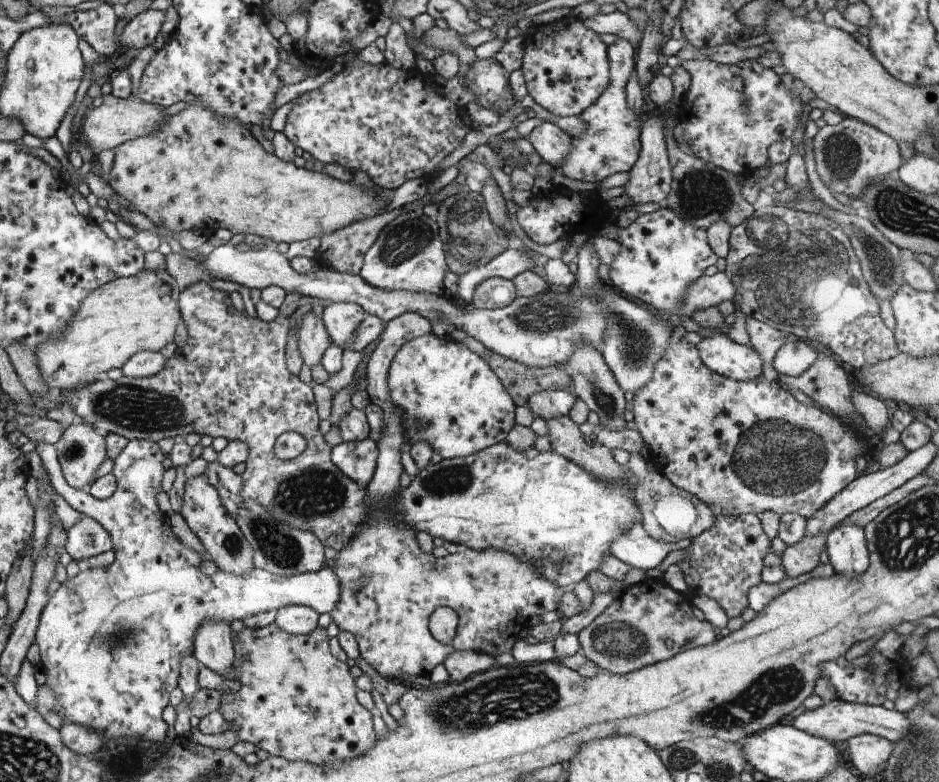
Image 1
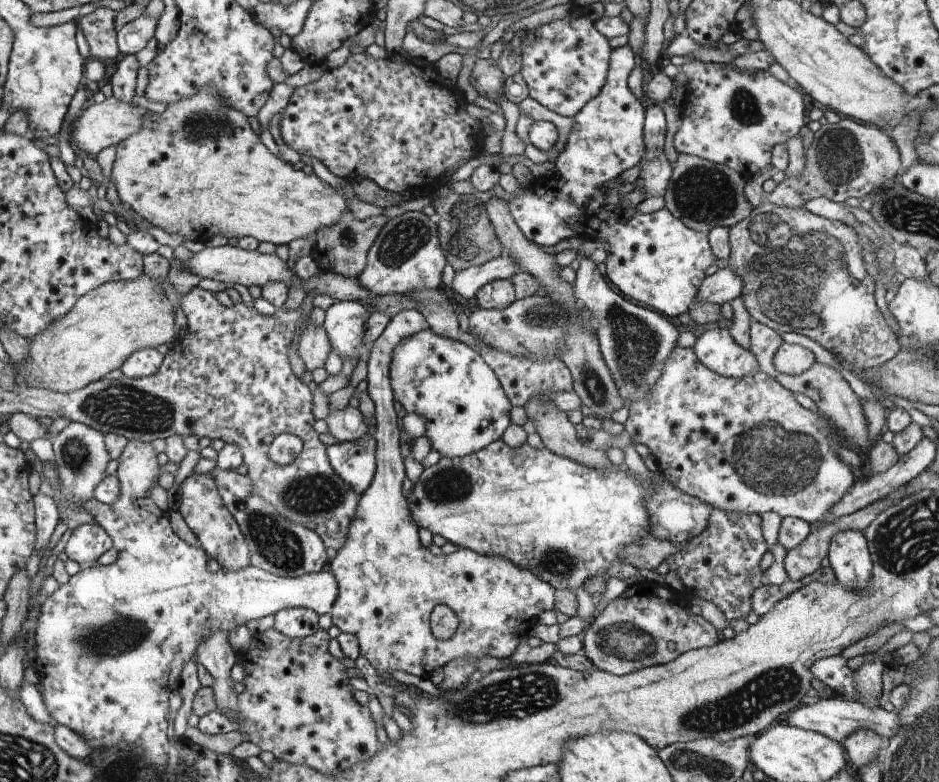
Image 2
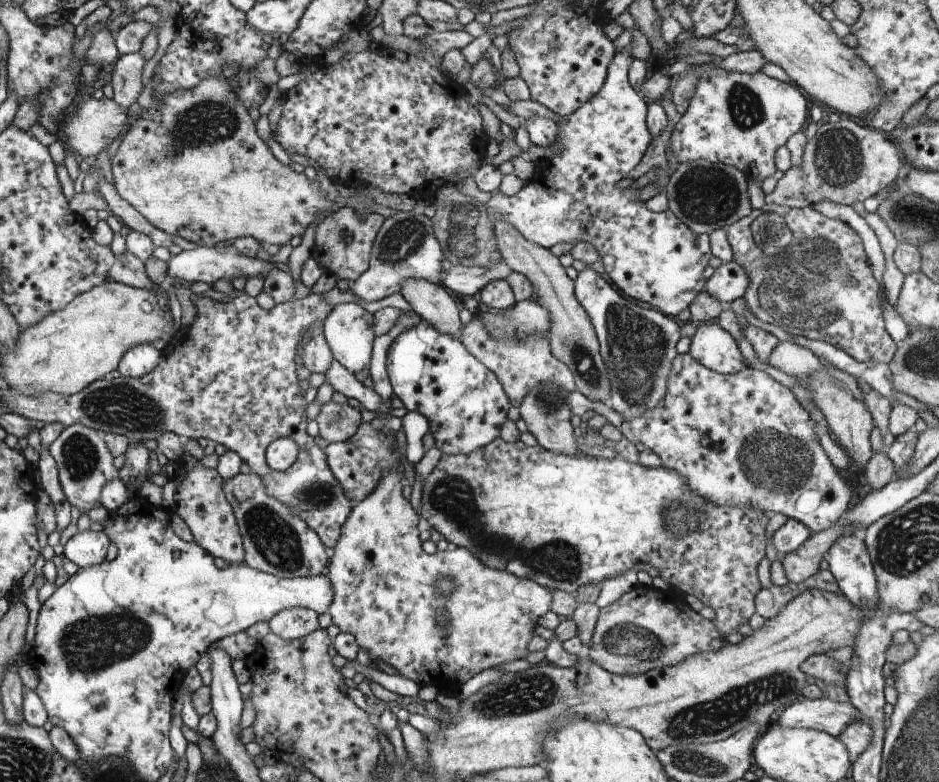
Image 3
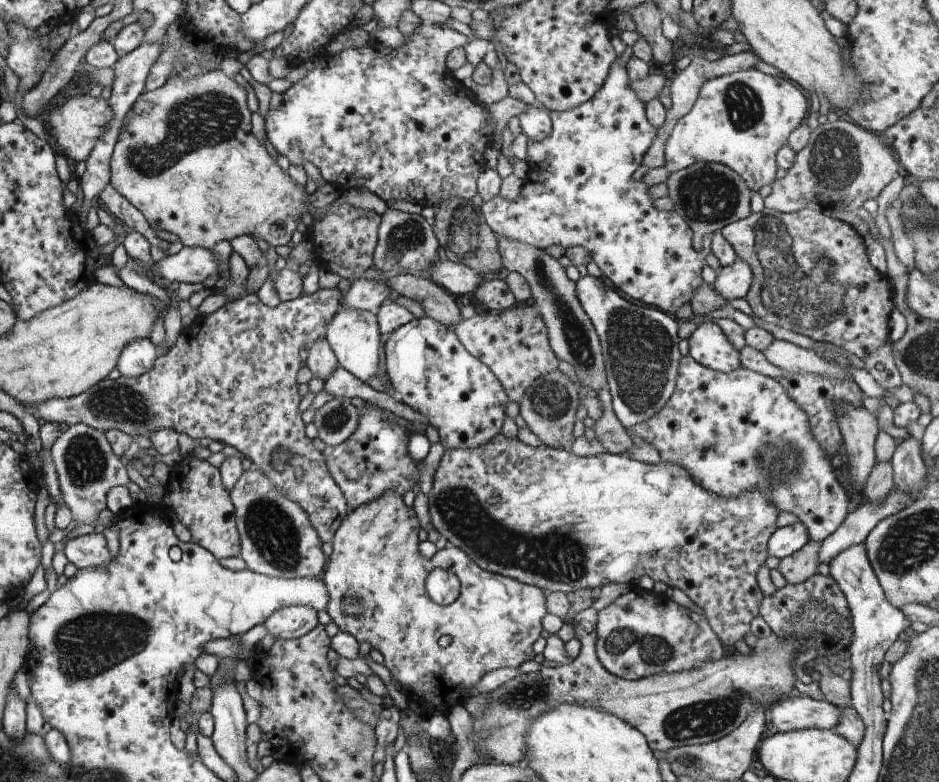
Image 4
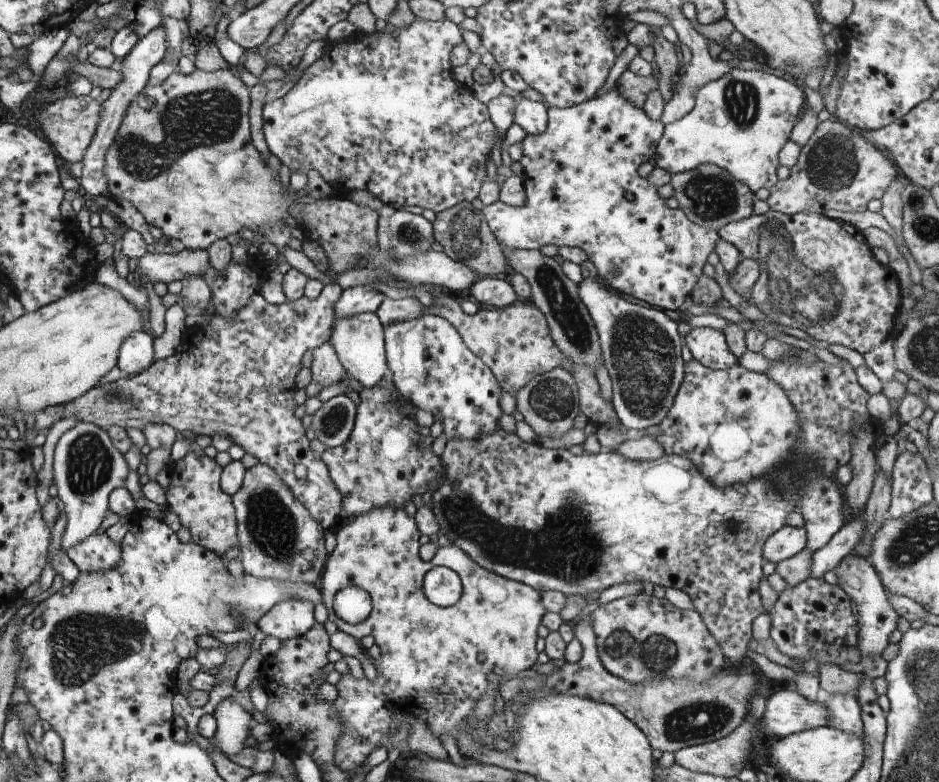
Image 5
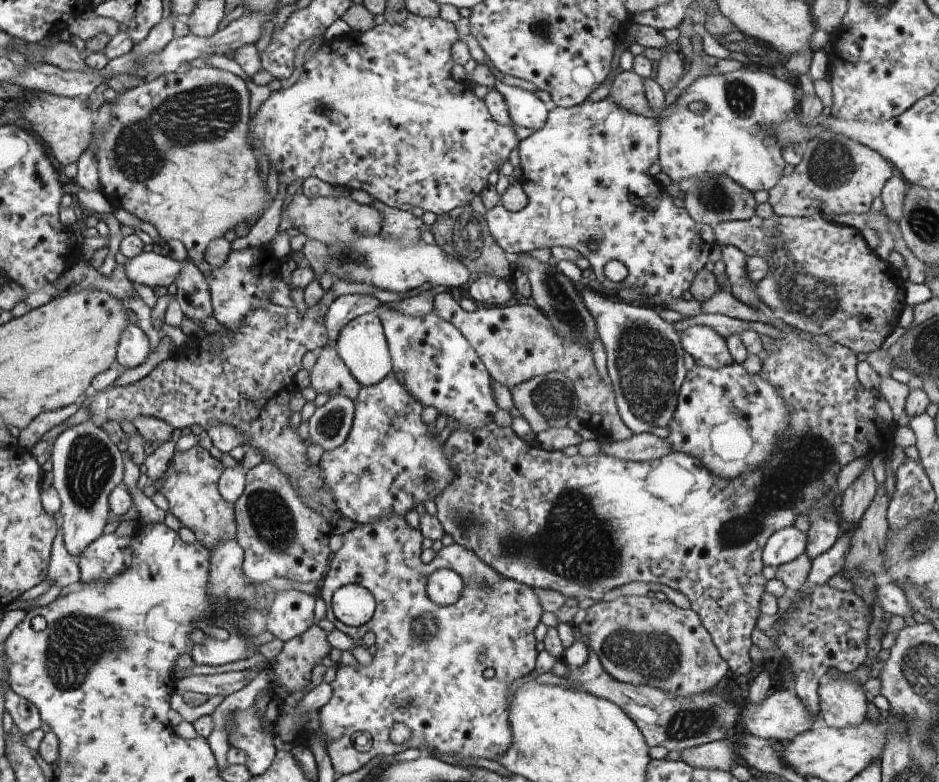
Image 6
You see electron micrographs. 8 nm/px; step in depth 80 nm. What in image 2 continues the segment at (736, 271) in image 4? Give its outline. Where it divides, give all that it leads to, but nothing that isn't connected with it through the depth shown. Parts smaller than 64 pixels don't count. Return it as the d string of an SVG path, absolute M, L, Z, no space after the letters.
M728 267L718 269L713 275L707 276L698 287L694 301L704 301L705 303L716 303L723 305L724 303L732 302L740 296L743 287L742 279L734 274Z

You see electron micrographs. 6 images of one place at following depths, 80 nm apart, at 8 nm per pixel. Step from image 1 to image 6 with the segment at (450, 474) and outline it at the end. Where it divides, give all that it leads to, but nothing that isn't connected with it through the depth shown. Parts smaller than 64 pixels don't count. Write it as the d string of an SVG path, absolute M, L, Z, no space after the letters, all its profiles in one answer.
M795 329L794 332L782 332L783 338L775 340L775 349L762 355L763 367L759 375L780 393L790 412L793 413L793 417L783 435L776 440L773 455L755 471L737 476L732 480L721 479L704 468L698 459L676 451L651 461L625 461L602 452L589 457L580 454L567 456L563 451L547 451L542 447L533 448L528 444L528 441L520 439L511 427L501 427L492 421L479 429L471 429L470 427L458 429L450 433L449 438L443 444L444 454L450 459L451 467L455 470L455 477L434 499L439 523L444 532L452 536L456 544L471 550L482 562L488 564L502 577L527 584L533 589L552 589L561 592L568 600L578 601L588 597L600 601L610 590L635 580L646 582L646 584L650 584L650 582L666 584L666 586L682 592L690 601L691 609L700 617L702 626L710 633L720 656L729 666L730 673L748 680L756 671L748 652L752 646L750 634L756 627L756 620L761 616L760 596L765 591L767 581L761 574L765 564L760 553L766 541L771 534L774 534L774 531L792 526L797 516L807 516L813 504L822 499L826 492L836 490L837 476L843 466L864 456L866 452L878 445L878 440L881 442L893 434L889 424L874 410L873 404L876 400L874 394L876 392L864 388L862 383L857 380L857 353L844 345L835 343L828 336L814 336L814 340L819 343L812 344L804 338L804 335L800 336L799 331Z

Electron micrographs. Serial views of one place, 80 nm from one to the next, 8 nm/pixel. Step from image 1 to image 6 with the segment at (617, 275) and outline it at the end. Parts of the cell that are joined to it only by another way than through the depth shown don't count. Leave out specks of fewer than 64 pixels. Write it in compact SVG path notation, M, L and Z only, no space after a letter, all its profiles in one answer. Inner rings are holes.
M606 98L598 102L584 101L581 105L573 107L555 107L550 110L547 116L545 125L535 131L531 136L522 140L519 145L520 164L522 169L522 175L520 182L524 192L527 194L527 205L519 211L509 211L504 208L503 204L496 205L490 210L486 210L484 215L488 230L492 233L492 236L496 239L496 242L502 247L505 252L515 252L519 254L526 254L536 249L554 247L570 247L576 249L582 257L587 258L590 263L590 268L594 272L594 278L606 286L606 288L614 288L613 292L620 291L620 288L632 289L638 288L639 292L644 297L650 297L650 300L658 300L661 306L665 306L665 302L672 302L676 299L680 299L680 296L690 289L693 283L694 277L704 269L704 264L707 262L709 250L717 244L716 238L714 238L714 232L710 227L700 232L698 223L688 214L688 211L684 208L678 208L674 206L673 198L662 190L662 186L652 176L647 174L648 168L656 163L659 157L659 120L658 118L652 118L642 116L625 108L619 107L612 99ZM610 260L619 260L626 266L628 274L622 282L612 282L604 276L604 266L606 262Z

